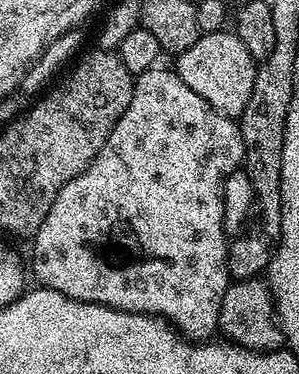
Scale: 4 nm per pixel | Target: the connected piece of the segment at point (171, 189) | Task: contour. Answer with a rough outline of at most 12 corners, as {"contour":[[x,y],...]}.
{"contour":[[170,67],[36,230],[40,285],[212,339],[238,123]]}

